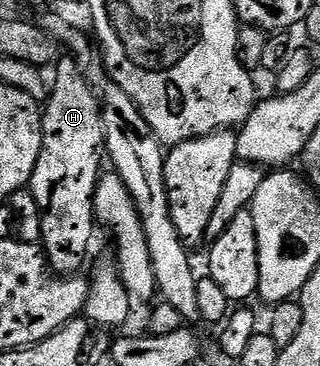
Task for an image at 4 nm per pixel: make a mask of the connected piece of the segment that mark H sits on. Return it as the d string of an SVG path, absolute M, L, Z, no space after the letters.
M61 62L54 67L55 83L52 86L50 83L47 107L41 111L41 152L33 168L29 191L39 209L39 234L43 237L41 245L48 267L56 275L75 276L82 271L79 269L97 231L95 189L101 177L99 154L101 158L104 149L103 112L101 99L88 75L84 71L82 74L75 62Z

